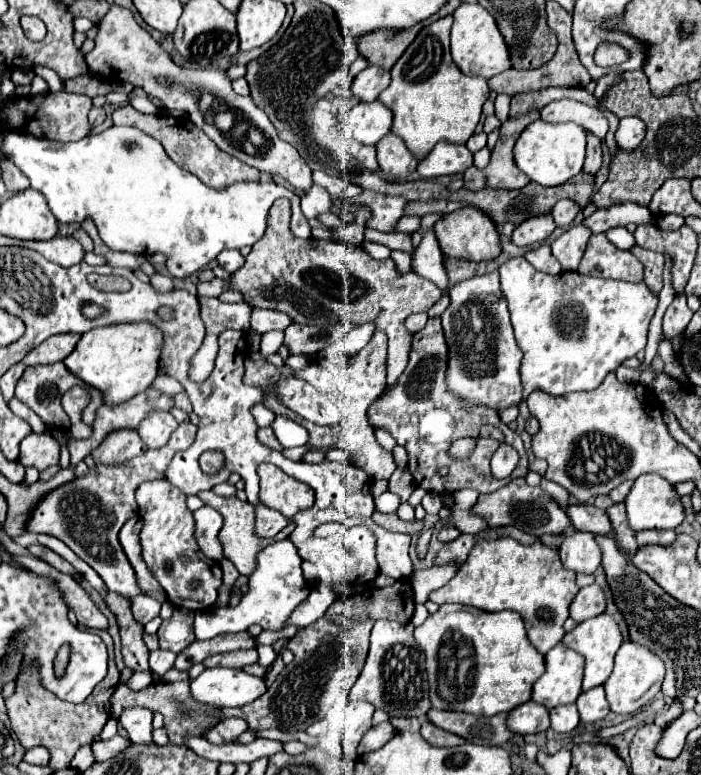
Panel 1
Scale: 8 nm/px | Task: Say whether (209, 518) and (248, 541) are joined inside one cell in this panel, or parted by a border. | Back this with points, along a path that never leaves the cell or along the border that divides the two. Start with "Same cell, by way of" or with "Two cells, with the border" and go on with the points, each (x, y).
Two cells, with the border (204, 504), (213, 507), (215, 511), (218, 511), (223, 516), (223, 526), (218, 534), (220, 544), (222, 545), (223, 558)

